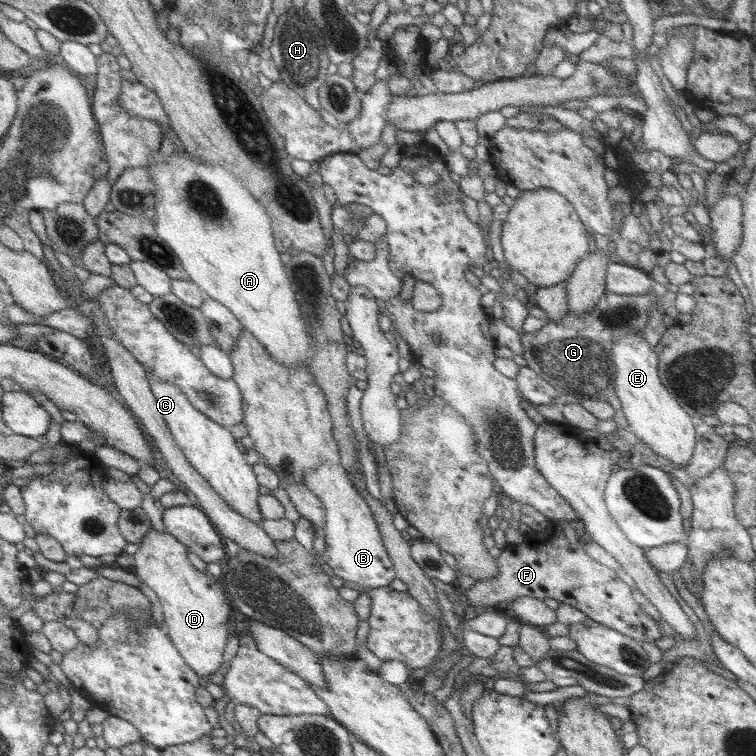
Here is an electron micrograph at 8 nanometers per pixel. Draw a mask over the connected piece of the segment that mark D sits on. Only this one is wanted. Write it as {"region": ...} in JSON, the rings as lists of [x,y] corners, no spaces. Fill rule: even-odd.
{"region":[[[152,529],[135,555],[136,574],[158,595],[169,634],[187,664],[204,679],[218,672],[226,658],[232,606],[213,576],[198,570],[190,560],[190,547],[168,532]]]}

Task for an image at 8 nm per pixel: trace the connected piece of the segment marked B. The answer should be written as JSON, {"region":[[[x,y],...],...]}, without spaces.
{"region":[[[323,462],[316,470],[309,470],[305,474],[304,486],[324,505],[326,548],[321,560],[333,576],[365,588],[388,587],[395,578],[393,564],[384,548],[371,508],[353,485],[347,470],[341,464]]]}

